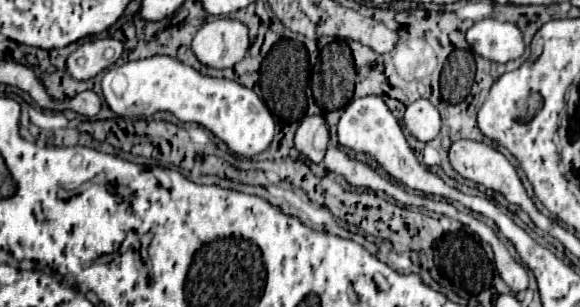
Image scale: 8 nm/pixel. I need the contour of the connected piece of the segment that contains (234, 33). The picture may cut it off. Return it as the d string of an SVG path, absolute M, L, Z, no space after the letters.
M224 18L206 22L192 40L198 62L216 70L232 68L244 58L248 46L248 28L238 20Z

